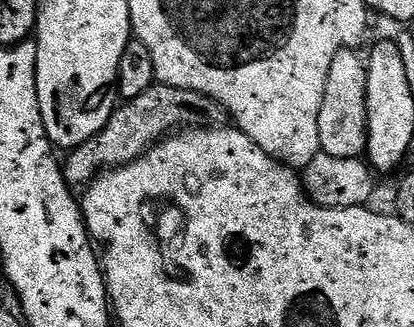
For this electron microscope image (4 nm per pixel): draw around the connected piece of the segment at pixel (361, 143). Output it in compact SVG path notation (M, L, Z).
M358 50L339 51L329 67L329 77L325 81L325 97L321 101L321 113L317 117L317 133L319 134L319 150L329 157L345 157L346 159L360 158L367 150L367 64L364 56L359 56Z

